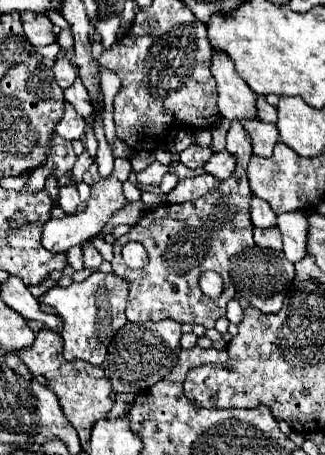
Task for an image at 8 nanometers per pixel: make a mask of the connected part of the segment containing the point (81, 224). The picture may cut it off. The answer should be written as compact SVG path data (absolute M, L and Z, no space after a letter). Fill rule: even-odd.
M105 178L105 180L99 180L97 184L91 186L91 196L87 200L87 210L83 214L77 214L77 216L63 216L63 218L53 218L49 220L45 226L43 226L43 234L41 234L41 242L47 250L51 252L67 252L71 246L75 244L83 244L85 240L93 238L93 236L99 236L101 228L105 226L105 222L113 216L113 212L121 210L123 206L127 206L129 202L125 200L123 196L123 190L121 190L121 182L117 178Z

